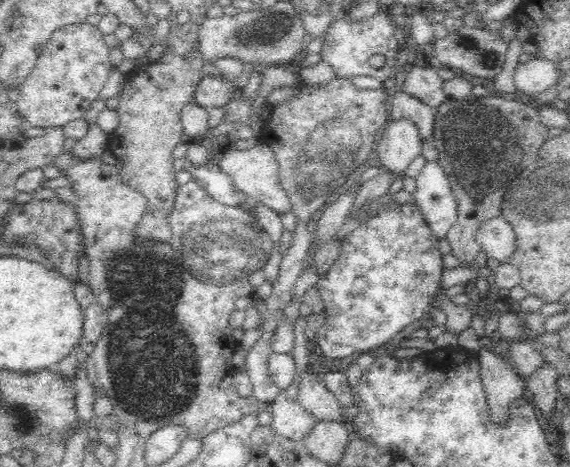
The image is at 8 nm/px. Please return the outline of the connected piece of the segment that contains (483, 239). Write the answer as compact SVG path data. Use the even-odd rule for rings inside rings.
M491 217L491 219L483 219L477 227L473 237L477 239L477 243L481 245L481 251L487 253L489 259L497 259L503 265L507 263L507 259L511 257L513 249L515 249L515 235L509 223L505 223L505 219L501 217Z

